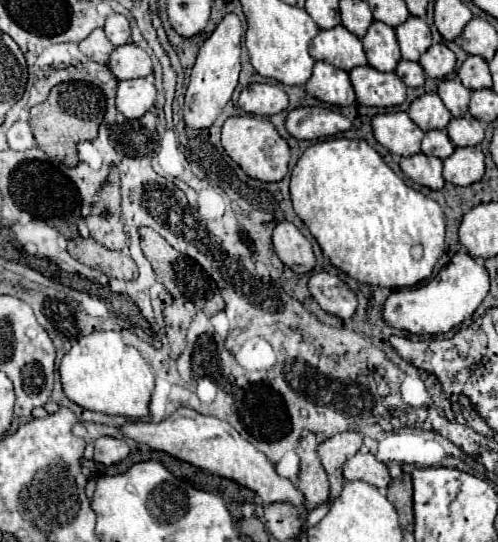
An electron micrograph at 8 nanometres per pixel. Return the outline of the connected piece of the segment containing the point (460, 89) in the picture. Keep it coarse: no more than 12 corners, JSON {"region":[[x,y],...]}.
{"region":[[443,79],[437,89],[453,117],[469,111],[471,91],[459,79]]}

